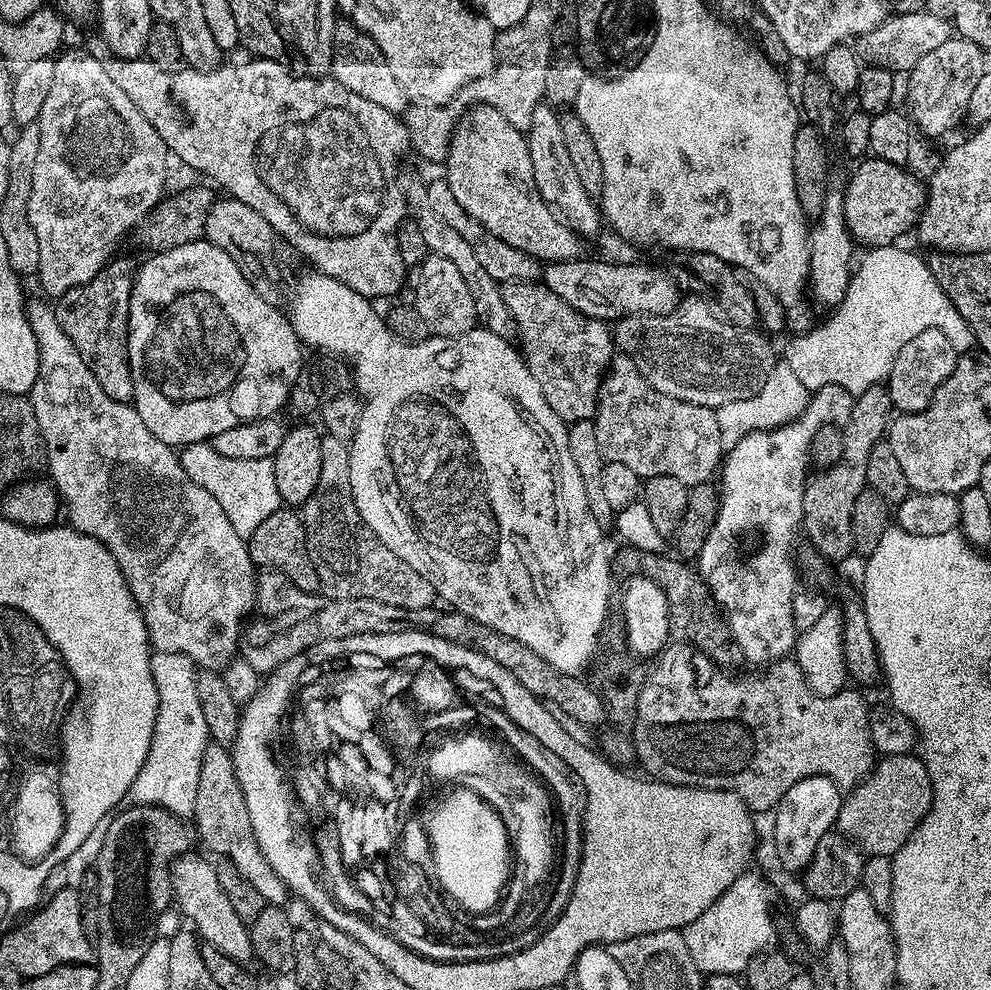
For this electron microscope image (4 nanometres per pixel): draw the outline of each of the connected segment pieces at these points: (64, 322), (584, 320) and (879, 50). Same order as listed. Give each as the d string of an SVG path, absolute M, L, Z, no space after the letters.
M119 256L109 260L102 271L94 274L94 278L90 278L90 282L82 286L74 286L74 290L59 296L54 307L62 330L66 330L66 338L74 342L78 354L82 354L82 362L86 362L90 374L98 378L98 386L102 386L102 390L106 390L106 394L114 398L114 402L132 404L134 378L130 374L130 358L128 357L128 319L130 318L130 294L136 281L138 264L128 256Z
M506 280L500 289L506 310L514 314L524 360L538 386L542 386L550 410L554 410L565 425L593 419L600 382L614 355L614 336L609 325L574 310L574 306L558 298L558 294L551 292L543 282Z
M902 12L889 15L874 30L862 34L854 44L854 51L865 65L885 68L893 74L907 74L912 71L926 54L931 54L942 42L952 39L954 29L952 21L938 18L929 12Z

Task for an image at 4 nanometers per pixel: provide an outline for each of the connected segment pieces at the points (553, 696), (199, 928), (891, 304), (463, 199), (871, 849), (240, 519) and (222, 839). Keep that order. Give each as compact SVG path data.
M440 606L414 610L410 613L410 624L422 632L429 632L438 638L446 638L450 642L458 642L462 646L478 650L486 654L486 658L494 658L494 662L498 662L498 666L506 666L506 670L510 670L510 674L514 674L514 678L518 678L518 682L522 682L522 686L526 686L530 694L543 698L553 709L563 713L569 721L572 719L580 724L596 724L600 719L601 721L605 719L605 704L600 693L587 679L580 680L584 678L579 675L571 676L562 670L554 670L554 666L546 662L546 658L534 654L530 646L518 642L518 638L510 638L510 634L498 634L498 630L474 618L464 616L455 610L445 610Z
M185 854L172 861L172 895L175 907L201 941L216 946L222 954L236 960L237 963L247 965L247 960L251 961L254 956L249 925L242 918L238 918L234 905L227 900L226 893L222 891L215 863L211 859L203 860L196 855Z
M889 246L886 248L869 248L863 254L864 257L859 257L858 263L855 265L852 273L852 279L848 285L848 292L844 295L844 303L839 305L837 316L832 316L828 320L828 324L813 327L811 331L804 336L801 340L792 340L784 348L783 363L790 370L794 370L794 374L798 378L798 382L802 382L802 386L806 386L810 390L821 388L822 386L842 386L846 391L859 394L877 387L881 382L887 381L888 371L892 368L892 360L898 354L898 350L902 350L902 346L906 346L906 342L910 342L910 338L914 338L914 334L922 334L922 330L942 330L942 334L946 334L946 338L950 338L950 342L954 346L954 350L958 354L973 351L974 341L972 338L972 331L966 322L966 318L962 318L962 314L958 314L958 310L954 306L954 302L950 302L950 298L946 298L946 294L942 290L942 286L938 286L938 282L934 278L934 274L928 269L928 261L922 255L915 256L912 252L907 252L906 249L900 248L901 246Z
M484 104L465 111L449 142L447 166L450 194L454 194L458 206L490 230L494 238L502 238L502 242L514 246L514 250L522 250L541 262L557 264L585 255L585 241L564 225L534 186L534 166L530 166L527 135L515 129L501 111Z
M919 755L883 757L872 773L843 797L835 827L868 856L895 856L932 805L932 783Z
M208 442L187 445L179 453L179 457L182 470L186 470L186 474L190 474L190 478L194 478L198 486L202 486L202 490L218 498L218 506L226 510L230 526L234 526L240 536L252 536L264 519L270 518L270 514L282 507L271 460L257 458L254 462L242 462L242 458L222 458L222 454L215 452Z
M209 743L204 755L204 766L202 774L199 775L198 795L192 811L192 824L199 843L201 840L214 853L210 853L211 855L234 862L237 869L249 879L253 887L257 888L258 894L262 894L265 905L287 905L287 900L290 900L288 887L273 873L273 868L265 860L254 838L245 796L233 770L231 753L220 744Z

